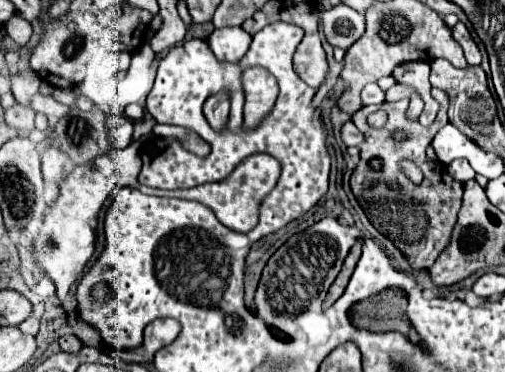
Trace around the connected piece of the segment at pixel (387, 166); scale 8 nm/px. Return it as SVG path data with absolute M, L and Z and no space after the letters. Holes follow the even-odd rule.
M432 88L432 98L440 102L440 112L436 122L428 128L422 128L416 120L410 120L406 116L408 110L406 102L388 104L388 124L384 128L374 128L366 122L368 114L380 110L380 106L364 106L352 116L352 122L364 134L364 142L360 146L360 162L350 178L350 188L358 204L366 212L368 220L374 224L374 228L382 232L386 238L390 238L408 258L410 266L416 270L428 270L436 262L438 254L450 244L452 228L456 224L456 216L462 206L462 192L464 192L462 182L452 178L446 170L440 170L428 162L426 148L430 146L434 134L448 124L448 116L446 116L448 106L444 104L450 104L448 94L438 88ZM394 130L404 130L408 136L406 142L402 142L400 146L392 142ZM372 158L382 160L382 166L378 170L370 166ZM402 160L412 160L424 172L424 180L420 184L414 184L402 172L400 166Z

